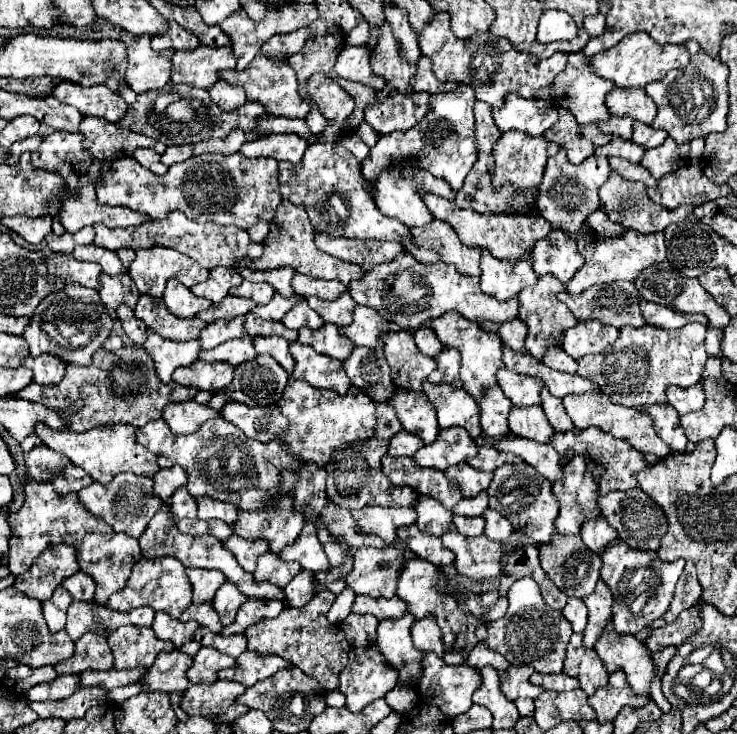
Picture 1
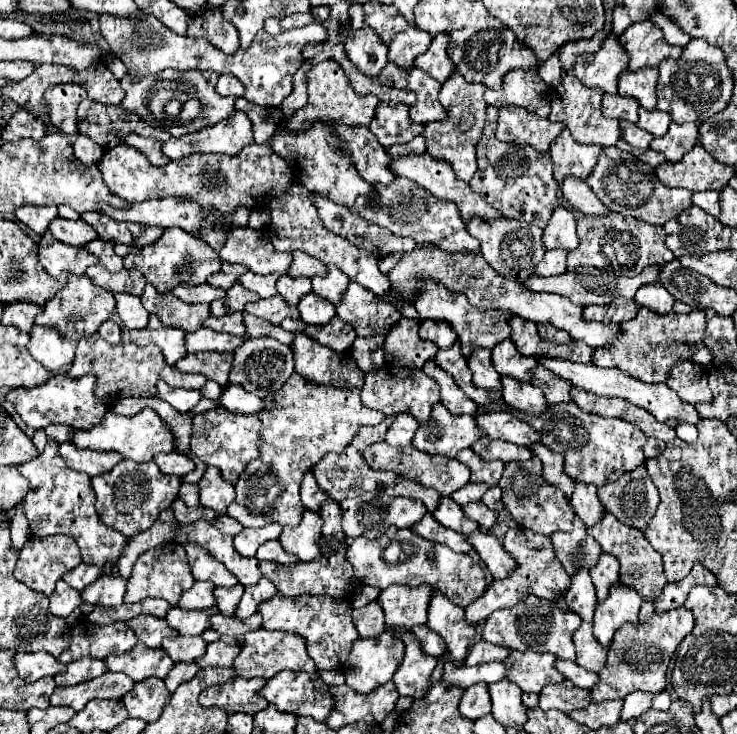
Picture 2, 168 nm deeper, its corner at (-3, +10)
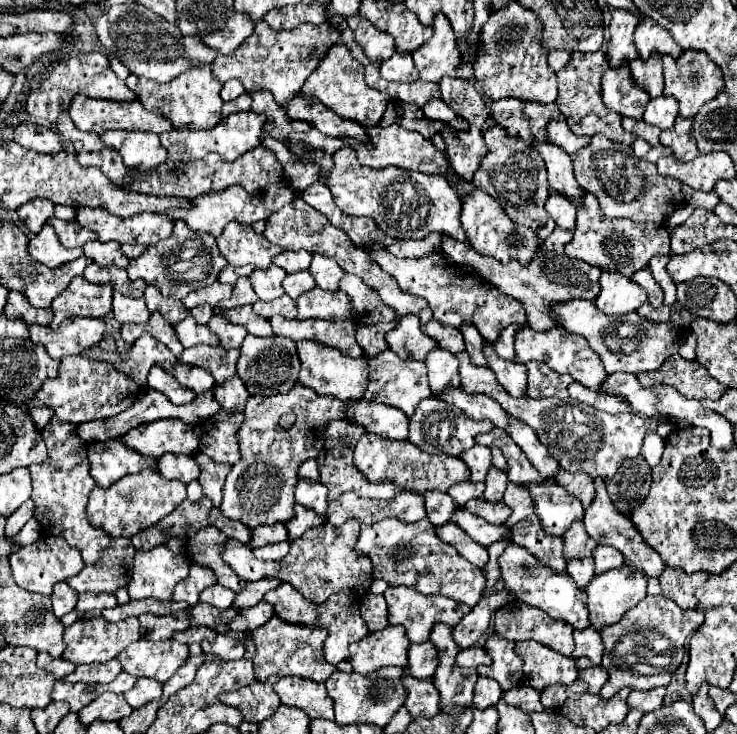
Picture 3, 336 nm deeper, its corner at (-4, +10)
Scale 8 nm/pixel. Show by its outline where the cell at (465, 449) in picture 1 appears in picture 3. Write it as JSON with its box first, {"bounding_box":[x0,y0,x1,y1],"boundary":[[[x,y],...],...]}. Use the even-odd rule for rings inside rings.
{"bounding_box":[408,397,494,455],"boundary":[[[428,397],[424,401],[420,401],[420,405],[416,405],[414,415],[410,417],[410,437],[408,441],[414,443],[416,447],[420,447],[426,453],[438,455],[438,453],[446,453],[446,455],[460,455],[462,451],[470,449],[476,441],[474,437],[478,433],[486,433],[490,431],[494,425],[488,419],[476,421],[472,417],[468,417],[464,411],[460,411],[454,405],[448,405],[446,401],[440,401],[438,397]]]}

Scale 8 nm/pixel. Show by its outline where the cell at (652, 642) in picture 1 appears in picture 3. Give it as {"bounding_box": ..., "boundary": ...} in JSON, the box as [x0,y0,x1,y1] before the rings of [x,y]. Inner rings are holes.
{"bounding_box":[600,595,704,699],"boundary":[[[646,595],[634,609],[624,613],[624,617],[600,631],[604,641],[602,665],[608,669],[608,683],[602,687],[600,695],[604,699],[614,697],[622,687],[630,689],[656,689],[668,685],[674,671],[680,667],[684,657],[684,645],[690,635],[704,623],[700,611],[684,611],[672,599],[662,595]]]}

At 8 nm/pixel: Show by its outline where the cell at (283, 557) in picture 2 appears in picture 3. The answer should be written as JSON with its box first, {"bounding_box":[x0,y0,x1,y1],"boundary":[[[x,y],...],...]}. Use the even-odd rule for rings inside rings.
{"bounding_box":[252,543,290,561],"boundary":[[[280,543],[280,545],[266,545],[266,547],[258,547],[258,549],[252,549],[252,553],[258,557],[258,559],[266,559],[266,561],[280,561],[282,557],[288,555],[288,549],[290,549],[290,543]]]}

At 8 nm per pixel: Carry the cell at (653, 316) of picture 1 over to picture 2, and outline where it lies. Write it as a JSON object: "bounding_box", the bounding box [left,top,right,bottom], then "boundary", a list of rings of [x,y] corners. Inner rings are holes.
{"bounding_box":[635,283,673,313],"boundary":[[[649,283],[649,285],[643,285],[637,295],[635,295],[635,301],[639,307],[647,307],[655,313],[671,313],[673,311],[673,297],[659,285],[659,283]]]}

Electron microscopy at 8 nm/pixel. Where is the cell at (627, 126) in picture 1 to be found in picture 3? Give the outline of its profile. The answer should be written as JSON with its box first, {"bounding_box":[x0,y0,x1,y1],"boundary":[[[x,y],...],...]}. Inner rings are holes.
{"bounding_box":[602,63,650,119],"boundary":[[[624,63],[620,69],[608,69],[602,77],[602,101],[608,109],[624,115],[642,119],[650,95],[644,93],[636,81],[632,81],[630,67]]]}

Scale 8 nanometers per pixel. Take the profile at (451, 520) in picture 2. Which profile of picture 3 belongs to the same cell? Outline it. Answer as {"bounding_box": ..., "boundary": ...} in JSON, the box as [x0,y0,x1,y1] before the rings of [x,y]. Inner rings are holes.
{"bounding_box":[452,509,510,547],"boundary":[[[460,509],[460,513],[456,513],[456,517],[452,519],[456,525],[460,525],[476,543],[490,547],[492,543],[506,539],[510,541],[510,527],[508,525],[490,525],[488,521],[468,513],[466,509]]]}

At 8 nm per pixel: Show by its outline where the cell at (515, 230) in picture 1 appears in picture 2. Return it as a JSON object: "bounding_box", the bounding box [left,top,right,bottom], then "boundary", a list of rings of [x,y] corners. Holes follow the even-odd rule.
{"bounding_box":[391,153,503,223],"boundary":[[[421,153],[421,155],[407,155],[407,157],[393,157],[393,165],[391,169],[399,175],[399,177],[407,177],[411,181],[415,181],[417,185],[421,185],[423,189],[427,189],[431,195],[439,197],[439,199],[449,199],[457,205],[459,213],[461,213],[461,219],[467,223],[471,221],[473,217],[479,217],[479,219],[485,219],[485,221],[493,221],[493,219],[501,219],[503,215],[487,205],[487,201],[483,197],[479,197],[477,193],[473,193],[469,189],[469,185],[465,181],[459,181],[453,173],[453,169],[447,165],[447,161],[433,161],[431,155],[427,153]]]}

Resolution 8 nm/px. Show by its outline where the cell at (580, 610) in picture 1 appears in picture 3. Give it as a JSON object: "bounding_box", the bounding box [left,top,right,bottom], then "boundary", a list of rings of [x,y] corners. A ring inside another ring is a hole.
{"bounding_box":[566,559,594,589],"boundary":[[[572,559],[566,561],[566,573],[580,585],[580,589],[586,589],[588,581],[594,577],[594,561],[590,559]]]}

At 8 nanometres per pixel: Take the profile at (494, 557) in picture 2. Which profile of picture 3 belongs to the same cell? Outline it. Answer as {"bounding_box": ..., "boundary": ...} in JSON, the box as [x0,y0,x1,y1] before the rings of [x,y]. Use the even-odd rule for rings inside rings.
{"bounding_box":[498,543,590,629],"boundary":[[[510,543],[506,547],[506,551],[500,555],[498,563],[502,569],[502,579],[506,583],[506,589],[516,593],[518,601],[538,607],[538,609],[546,611],[552,619],[562,619],[562,621],[570,623],[574,629],[590,627],[586,591],[578,589],[576,583],[572,581],[572,577],[568,577],[568,573],[552,571],[550,567],[540,563],[532,553],[528,553],[528,549],[514,545],[514,543]]]}

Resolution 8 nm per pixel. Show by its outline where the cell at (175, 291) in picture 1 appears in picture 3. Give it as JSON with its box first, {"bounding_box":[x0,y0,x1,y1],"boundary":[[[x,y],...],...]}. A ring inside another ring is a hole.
{"bounding_box":[184,283,232,309],"boundary":[[[212,283],[204,289],[198,289],[198,291],[192,291],[186,299],[184,299],[184,305],[188,309],[194,309],[196,305],[200,303],[208,303],[212,307],[216,307],[222,299],[228,299],[232,295],[232,285],[224,285],[224,283]]]}

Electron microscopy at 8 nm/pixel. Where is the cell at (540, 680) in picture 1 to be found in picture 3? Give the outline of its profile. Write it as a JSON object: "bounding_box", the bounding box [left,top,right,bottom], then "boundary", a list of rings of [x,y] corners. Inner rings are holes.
{"bounding_box":[578,657,608,693],"boundary":[[[580,657],[578,661],[578,671],[580,671],[580,679],[588,683],[590,693],[598,693],[602,689],[602,685],[608,681],[608,673],[602,665],[594,665],[588,657]]]}

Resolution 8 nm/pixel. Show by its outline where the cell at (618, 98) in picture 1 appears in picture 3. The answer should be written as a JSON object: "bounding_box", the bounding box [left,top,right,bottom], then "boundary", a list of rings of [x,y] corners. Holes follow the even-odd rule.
{"bounding_box":[630,53,664,97],"boundary":[[[652,53],[646,61],[644,59],[634,59],[630,61],[630,73],[634,81],[648,91],[650,97],[660,97],[664,89],[664,79],[662,79],[662,65],[660,65],[660,53]]]}

